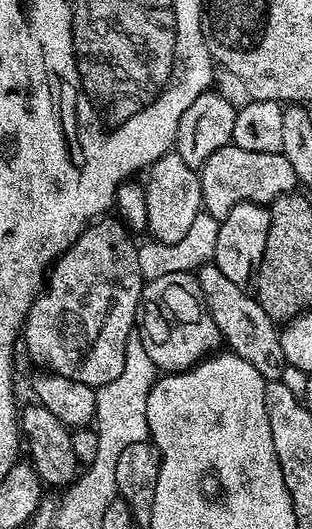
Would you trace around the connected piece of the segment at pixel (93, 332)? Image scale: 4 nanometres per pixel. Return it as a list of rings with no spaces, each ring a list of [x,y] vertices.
[[[101,217],[91,223],[73,243],[70,249],[66,249],[64,254],[52,264],[46,279],[46,286],[41,290],[40,295],[32,303],[32,308],[28,310],[24,321],[24,330],[22,332],[22,343],[28,346],[28,355],[34,362],[45,372],[62,377],[70,377],[74,381],[82,381],[86,385],[94,388],[105,387],[118,373],[122,373],[122,365],[126,361],[126,341],[128,336],[133,334],[134,324],[138,319],[138,308],[141,306],[141,291],[143,291],[146,280],[140,276],[138,269],[138,253],[136,252],[137,244],[132,243],[133,236],[130,234],[128,227],[121,222],[119,218]]]

